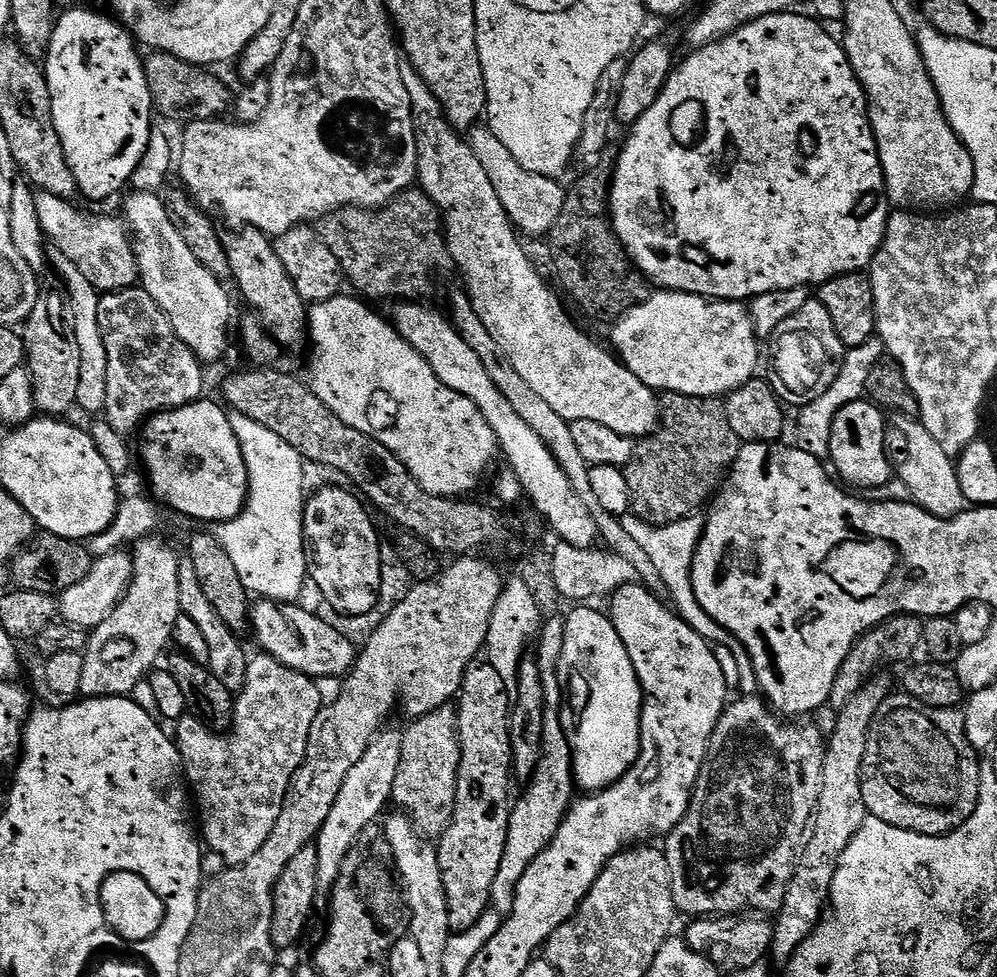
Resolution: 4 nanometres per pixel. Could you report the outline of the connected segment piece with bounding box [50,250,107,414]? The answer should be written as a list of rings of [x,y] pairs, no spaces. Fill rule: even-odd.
[[[56,250],[51,253],[50,264],[56,267],[57,274],[64,279],[65,290],[63,289],[63,291],[66,293],[66,300],[73,314],[74,334],[77,335],[78,351],[81,355],[81,377],[78,383],[76,403],[79,410],[81,409],[84,412],[103,413],[104,403],[106,402],[107,358],[98,324],[100,296],[96,287],[90,282],[86,282],[85,276],[78,270],[78,266],[74,266],[74,262],[70,262],[70,258],[66,258],[60,251]]]

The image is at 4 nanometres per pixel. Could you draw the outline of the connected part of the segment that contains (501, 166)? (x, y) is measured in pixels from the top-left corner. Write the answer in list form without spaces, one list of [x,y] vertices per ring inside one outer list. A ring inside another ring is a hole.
[[[475,125],[469,131],[468,141],[474,150],[474,156],[482,165],[482,170],[489,175],[490,182],[497,191],[498,200],[506,210],[513,227],[525,237],[528,235],[542,238],[549,235],[561,216],[562,206],[565,204],[565,187],[561,187],[555,177],[534,174],[533,171],[520,166],[510,150],[506,149],[506,146],[498,141],[498,136],[485,125]]]

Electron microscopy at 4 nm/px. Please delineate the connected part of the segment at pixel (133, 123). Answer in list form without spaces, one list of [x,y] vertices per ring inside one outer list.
[[[72,8],[69,12],[62,13],[61,16],[59,13],[58,19],[52,26],[52,36],[46,45],[48,57],[42,60],[42,71],[50,90],[52,125],[56,131],[57,138],[62,142],[62,150],[66,154],[66,162],[68,163],[69,170],[72,172],[75,187],[80,187],[81,194],[88,200],[108,200],[115,192],[120,191],[124,186],[126,188],[131,181],[135,168],[141,162],[147,150],[148,138],[154,127],[154,121],[152,121],[154,109],[148,83],[146,82],[146,74],[144,73],[144,60],[142,56],[136,53],[136,50],[138,48],[132,36],[111,15],[103,16],[102,13],[91,12],[88,8]]]

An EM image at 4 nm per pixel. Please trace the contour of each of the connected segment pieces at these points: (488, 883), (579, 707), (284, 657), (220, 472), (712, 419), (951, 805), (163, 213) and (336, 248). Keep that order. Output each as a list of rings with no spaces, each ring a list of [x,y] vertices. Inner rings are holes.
[[[474,662],[466,670],[464,681],[460,687],[460,695],[458,697],[458,707],[456,708],[456,731],[460,734],[460,769],[456,775],[456,809],[452,812],[452,822],[444,829],[443,836],[438,840],[438,855],[440,857],[440,873],[442,874],[442,882],[444,883],[444,893],[446,894],[446,902],[448,903],[448,927],[453,933],[465,932],[470,930],[470,926],[474,926],[474,922],[478,922],[478,918],[482,918],[482,914],[489,911],[491,887],[494,886],[494,878],[498,873],[498,868],[502,863],[502,854],[507,846],[507,830],[510,811],[510,799],[508,800],[508,776],[513,775],[512,770],[512,743],[510,742],[510,734],[508,733],[508,717],[510,715],[510,695],[502,677],[494,670],[494,666],[487,662]]]
[[[576,606],[572,613],[564,616],[565,641],[562,643],[562,654],[560,660],[560,684],[563,688],[563,700],[560,708],[561,726],[564,728],[565,736],[569,740],[569,748],[572,751],[572,774],[575,783],[589,793],[599,792],[602,788],[609,788],[614,782],[618,782],[634,766],[634,762],[640,753],[640,715],[645,702],[644,691],[640,688],[640,679],[634,670],[634,662],[630,662],[630,654],[626,654],[626,646],[622,638],[618,638],[618,630],[614,630],[611,619],[600,612],[595,612],[592,606]]]
[[[261,599],[250,608],[250,632],[256,635],[261,653],[268,653],[290,670],[304,676],[338,676],[344,678],[352,671],[358,655],[354,646],[332,624],[320,616],[299,608],[299,603],[280,603],[276,600]],[[260,603],[260,604],[256,604]]]
[[[201,398],[180,408],[157,412],[144,420],[138,432],[140,456],[144,459],[144,468],[152,483],[151,495],[161,505],[169,504],[173,513],[188,516],[195,522],[234,519],[243,510],[248,497],[246,462],[243,461],[242,450],[231,429],[229,413],[219,403],[216,405],[211,402],[211,399]]]
[[[665,392],[659,397],[660,402],[660,422],[655,432],[651,436],[645,436],[635,445],[633,456],[627,465],[622,468],[625,476],[626,486],[629,487],[629,502],[631,504],[631,515],[636,516],[640,520],[644,520],[648,524],[661,525],[673,524],[682,518],[699,513],[713,499],[714,493],[719,489],[722,481],[727,477],[728,469],[738,458],[742,442],[738,438],[738,434],[734,434],[734,430],[730,430],[730,418],[726,418],[726,410],[723,403],[719,399],[711,396],[687,396],[686,394],[678,394],[677,392]]]
[[[907,694],[889,695],[884,700],[882,706],[874,714],[874,718],[868,724],[868,737],[866,738],[866,748],[864,761],[862,762],[860,782],[862,784],[862,798],[868,807],[868,815],[871,819],[881,820],[890,826],[898,826],[902,830],[917,832],[923,836],[944,836],[947,832],[953,832],[956,828],[963,826],[974,814],[976,804],[980,801],[980,764],[976,761],[977,749],[973,748],[968,736],[964,732],[964,713],[954,708],[931,708],[922,702],[918,702],[913,696]]]
[[[134,190],[130,194],[124,202],[122,214],[133,238],[142,287],[165,312],[178,338],[193,351],[197,359],[201,362],[223,361],[224,351],[228,348],[228,323],[232,320],[232,300],[228,297],[227,290],[220,285],[219,278],[211,272],[212,268],[200,262],[186,246],[183,237],[168,216],[163,199],[155,191]]]
[[[422,190],[402,192],[391,204],[375,210],[337,208],[319,217],[314,227],[322,242],[330,246],[334,258],[338,258],[340,271],[350,284],[352,280],[355,291],[369,301],[419,301],[419,296],[432,292],[431,272],[450,260],[441,214]]]

